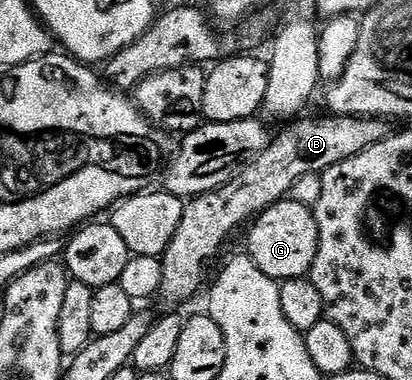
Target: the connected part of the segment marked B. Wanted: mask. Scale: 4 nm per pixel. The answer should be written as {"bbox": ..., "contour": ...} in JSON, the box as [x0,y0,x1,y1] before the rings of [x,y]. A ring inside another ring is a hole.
{"bbox":[161,113,394,303],"contour":[[[331,113],[325,116],[325,119],[301,118],[296,121],[301,123],[286,128],[277,139],[275,136],[268,148],[254,162],[241,169],[229,183],[185,202],[182,225],[178,225],[174,241],[170,241],[162,256],[161,300],[184,303],[194,298],[200,290],[203,292],[204,278],[208,275],[207,263],[219,257],[228,238],[240,226],[243,228],[251,224],[265,209],[291,196],[292,187],[302,177],[320,175],[338,165],[338,161],[358,157],[358,153],[370,149],[370,145],[378,145],[378,141],[386,141],[394,133],[393,124],[387,119]]]}

